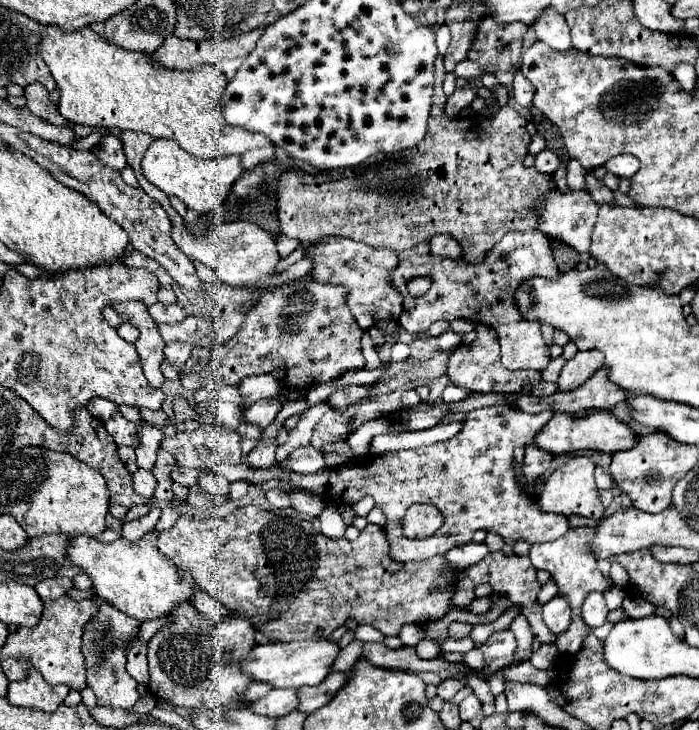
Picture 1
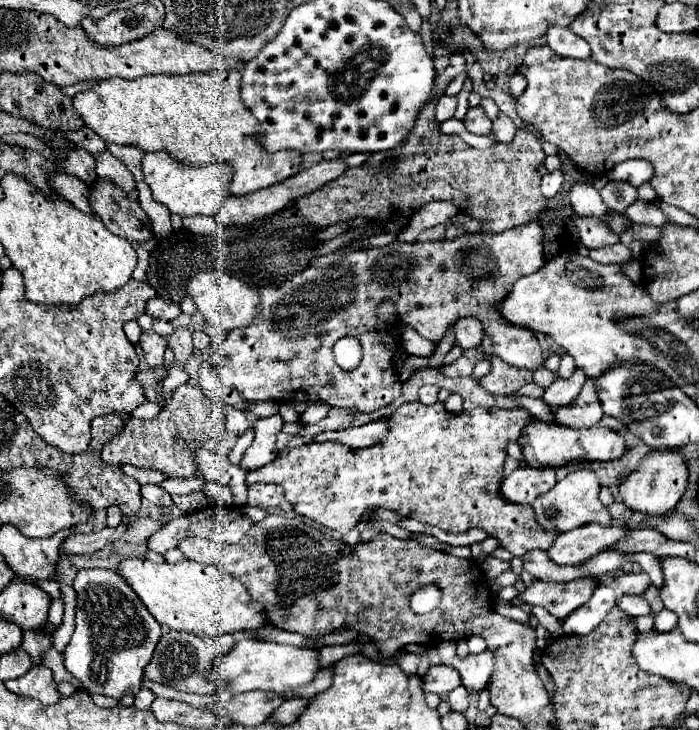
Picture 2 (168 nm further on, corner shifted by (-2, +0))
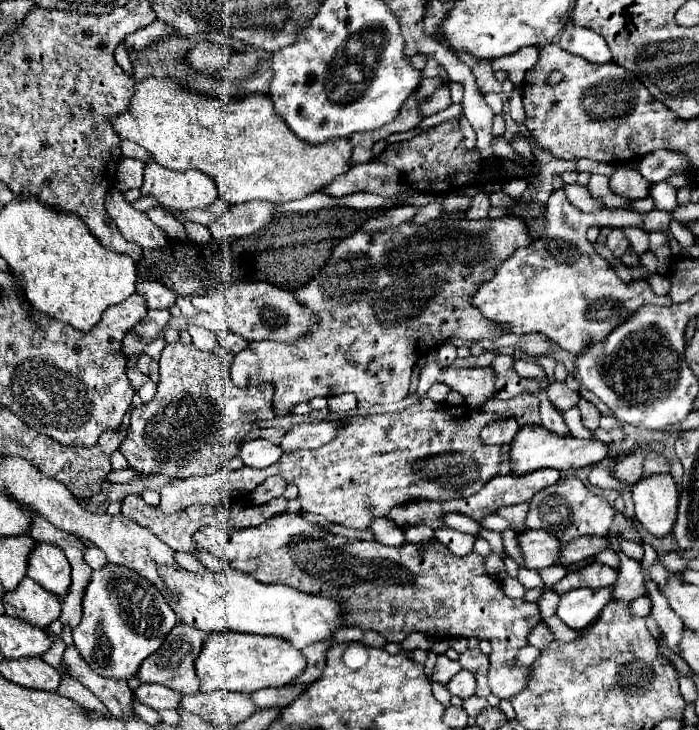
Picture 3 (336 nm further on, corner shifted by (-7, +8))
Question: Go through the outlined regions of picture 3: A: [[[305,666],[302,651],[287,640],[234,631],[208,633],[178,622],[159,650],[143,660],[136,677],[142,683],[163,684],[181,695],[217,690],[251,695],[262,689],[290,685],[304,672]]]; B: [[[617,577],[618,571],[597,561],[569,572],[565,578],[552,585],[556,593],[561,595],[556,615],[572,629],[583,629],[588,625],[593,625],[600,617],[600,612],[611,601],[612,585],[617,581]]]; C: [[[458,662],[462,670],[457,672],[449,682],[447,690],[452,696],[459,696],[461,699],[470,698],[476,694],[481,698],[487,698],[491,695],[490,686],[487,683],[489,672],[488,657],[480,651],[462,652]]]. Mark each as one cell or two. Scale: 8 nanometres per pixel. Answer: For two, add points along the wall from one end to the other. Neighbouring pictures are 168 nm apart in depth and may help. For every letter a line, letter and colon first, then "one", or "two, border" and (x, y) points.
A: two, border (208, 633), (204, 638), (202, 648), (194, 659), (194, 673), (198, 680), (199, 691)
B: two, border (611, 587), (599, 587), (596, 589), (577, 587), (565, 591), (561, 595)
C: two, border (462, 669), (468, 669), (474, 676), (475, 693)

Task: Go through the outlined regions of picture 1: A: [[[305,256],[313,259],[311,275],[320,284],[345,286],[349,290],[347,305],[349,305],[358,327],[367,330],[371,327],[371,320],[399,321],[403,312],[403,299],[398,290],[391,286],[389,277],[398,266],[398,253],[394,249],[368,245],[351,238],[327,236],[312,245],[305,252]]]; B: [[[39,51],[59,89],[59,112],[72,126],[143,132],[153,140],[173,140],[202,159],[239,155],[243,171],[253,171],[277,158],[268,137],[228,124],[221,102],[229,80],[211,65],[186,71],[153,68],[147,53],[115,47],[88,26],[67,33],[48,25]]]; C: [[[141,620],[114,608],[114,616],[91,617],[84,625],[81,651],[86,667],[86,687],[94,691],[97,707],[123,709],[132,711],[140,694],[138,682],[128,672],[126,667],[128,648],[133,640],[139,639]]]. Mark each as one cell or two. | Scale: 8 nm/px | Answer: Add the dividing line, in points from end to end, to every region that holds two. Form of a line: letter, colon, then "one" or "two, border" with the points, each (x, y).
A: one
B: one
C: one

